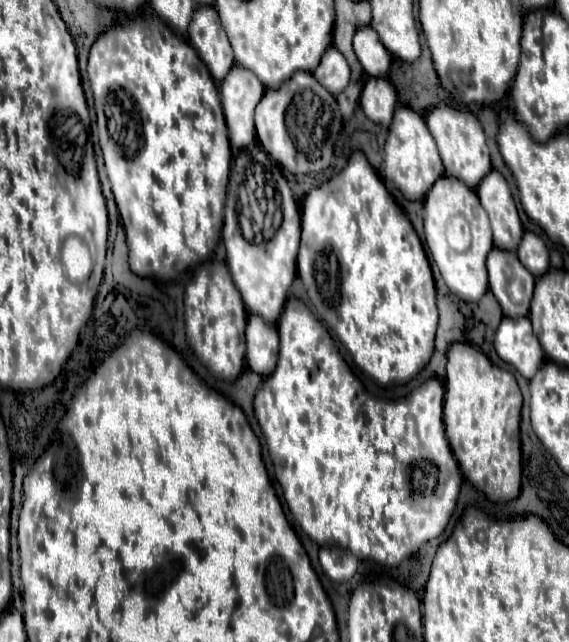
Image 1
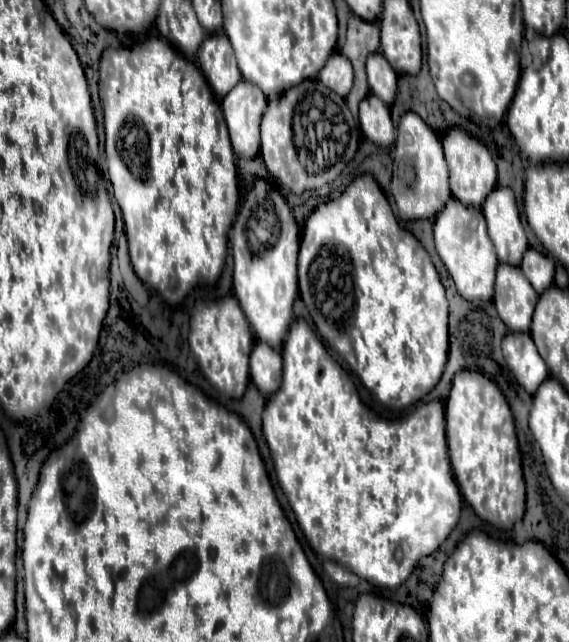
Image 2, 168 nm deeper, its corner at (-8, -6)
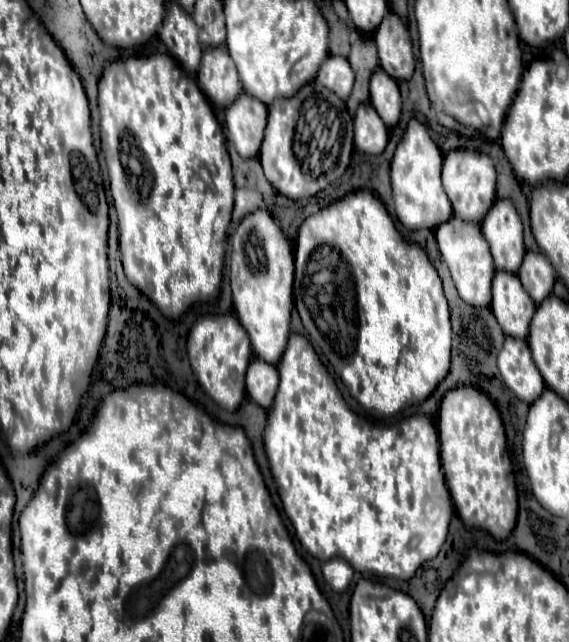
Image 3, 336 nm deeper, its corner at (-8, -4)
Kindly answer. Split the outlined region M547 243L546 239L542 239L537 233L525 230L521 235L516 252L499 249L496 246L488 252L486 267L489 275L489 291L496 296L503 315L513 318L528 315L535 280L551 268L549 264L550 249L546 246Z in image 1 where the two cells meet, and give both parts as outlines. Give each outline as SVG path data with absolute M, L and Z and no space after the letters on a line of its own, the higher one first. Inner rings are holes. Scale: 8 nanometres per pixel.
M527 231L521 235L520 243L518 244L516 255L523 263L524 267L535 275L535 278L544 275L545 271L551 268L549 264L549 252L546 239L542 239L540 235L533 231Z
M498 247L488 252L486 260L489 291L496 296L503 315L527 316L535 288L535 275L524 267L516 252Z

